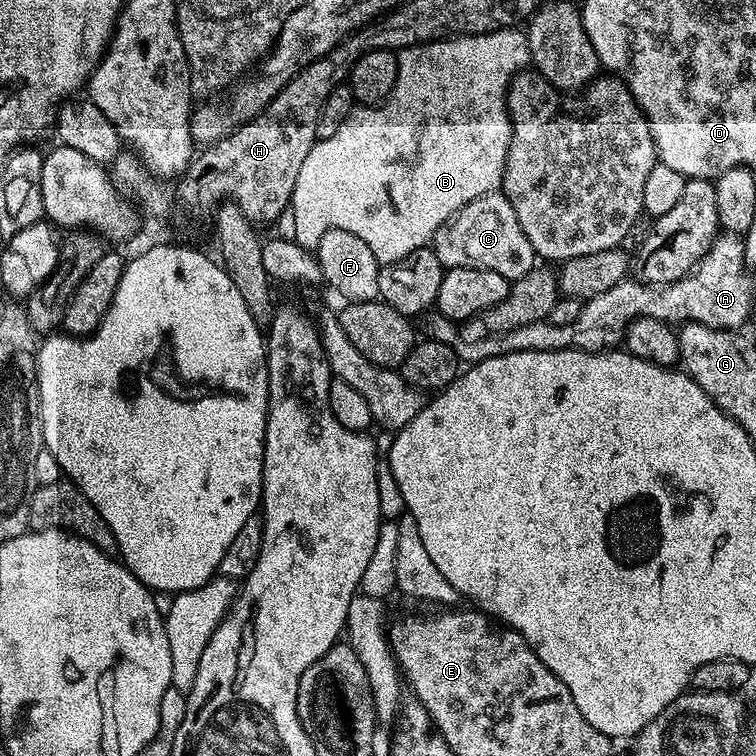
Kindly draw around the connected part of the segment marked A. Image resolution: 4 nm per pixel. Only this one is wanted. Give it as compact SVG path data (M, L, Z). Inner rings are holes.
M720 234L717 235L716 241L712 243L706 255L699 260L696 267L692 271L687 272L683 278L676 280L672 284L641 284L639 280L635 278L626 278L622 282L618 282L618 286L610 286L610 290L606 290L603 294L594 294L594 298L583 301L580 306L580 313L578 318L574 318L574 322L570 322L566 326L558 326L557 324L551 324L549 320L539 320L538 322L530 322L530 326L518 326L518 330L508 330L503 334L479 334L480 336L475 336L474 333L468 329L468 326L461 326L457 321L446 318L442 313L435 310L429 311L427 315L423 317L424 320L424 332L423 335L430 340L437 340L442 342L446 346L450 346L456 351L457 356L460 357L461 361L467 362L469 365L477 364L480 360L485 360L486 358L494 358L495 356L501 356L502 354L510 354L511 352L553 352L554 350L562 350L563 348L577 348L583 352L602 352L605 350L612 350L617 347L616 344L625 339L626 333L628 331L629 324L633 320L642 318L658 318L659 320L665 320L666 323L673 326L679 325L681 322L687 322L689 324L701 324L702 326L710 326L711 328L726 328L729 330L740 330L745 326L744 323L748 320L748 315L752 312L752 276L750 273L749 265L744 263L744 241L739 235L736 234Z

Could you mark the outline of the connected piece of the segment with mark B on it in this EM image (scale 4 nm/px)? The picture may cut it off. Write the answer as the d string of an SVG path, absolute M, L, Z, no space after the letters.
M509 27L492 33L477 32L466 36L454 36L451 40L433 40L430 44L417 44L414 48L403 49L398 56L398 78L387 100L379 106L353 108L346 122L338 126L338 131L332 137L317 140L310 154L306 154L306 162L302 162L302 170L298 170L298 182L294 182L294 194L290 205L291 239L301 244L303 248L315 250L318 242L322 242L322 234L326 234L326 230L331 228L350 230L350 234L358 234L358 238L362 238L362 242L366 242L366 246L374 250L374 258L381 266L393 264L398 262L398 258L406 258L406 254L431 245L432 237L437 230L470 202L474 202L474 198L482 198L497 191L504 183L506 154L510 150L512 137L512 123L508 117L508 83L517 72L527 69L530 64L527 35L523 31L516 31Z

